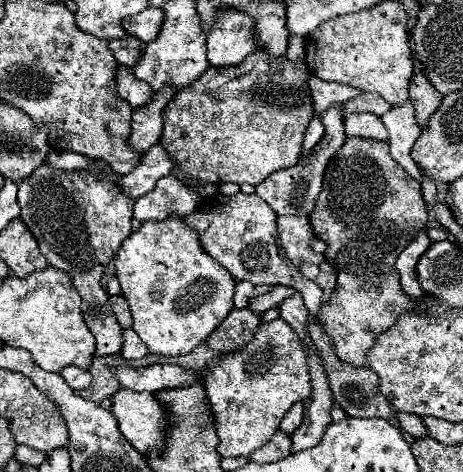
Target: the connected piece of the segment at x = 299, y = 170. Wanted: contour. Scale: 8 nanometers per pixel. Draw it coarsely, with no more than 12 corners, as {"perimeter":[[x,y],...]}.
{"perimeter":[[343,110],[319,114],[325,136],[287,170],[255,186],[279,216],[309,216],[331,156],[345,142]]}

